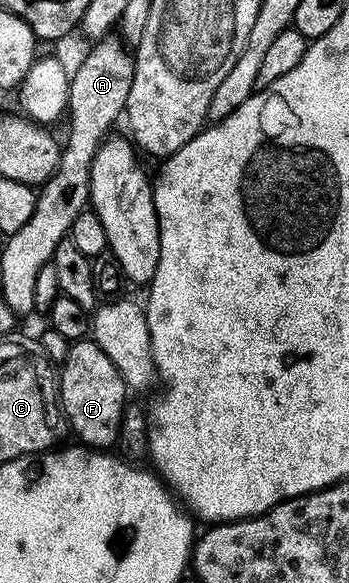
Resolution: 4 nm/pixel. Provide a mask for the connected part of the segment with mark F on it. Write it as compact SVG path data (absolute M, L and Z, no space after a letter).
M84 340L68 345L67 359L61 363L57 374L57 389L70 433L75 433L82 445L107 450L118 443L123 409L129 404L129 391L125 380L121 380L121 372L113 368L113 360L101 352L95 341Z

